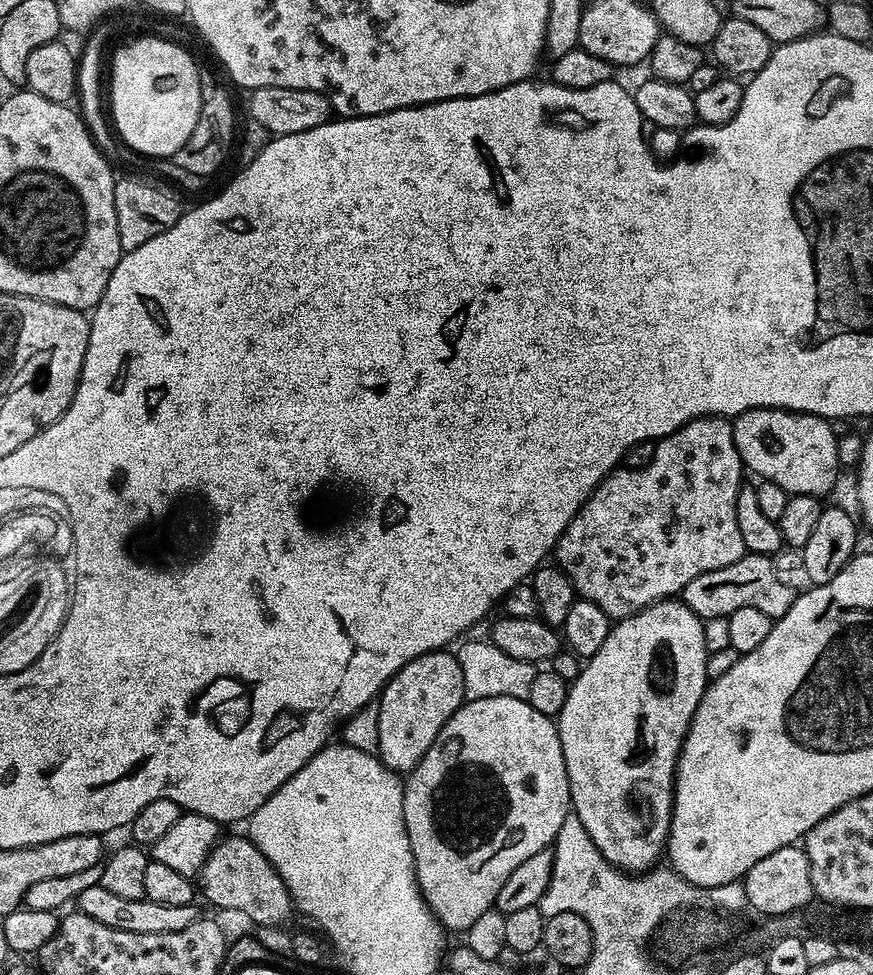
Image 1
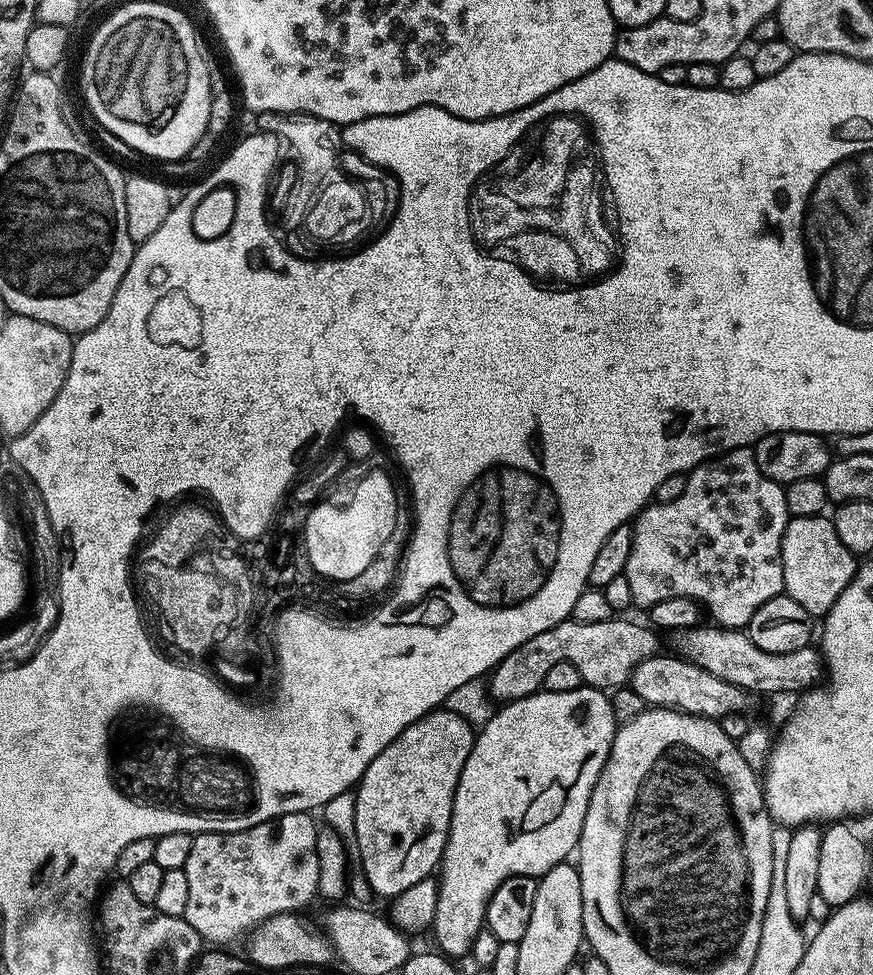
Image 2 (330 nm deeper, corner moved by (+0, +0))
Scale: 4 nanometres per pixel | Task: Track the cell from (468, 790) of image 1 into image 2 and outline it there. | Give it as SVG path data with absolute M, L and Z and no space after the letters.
M587 686L566 690L565 692L549 692L547 690L531 692L521 700L507 701L501 708L504 708L501 712L500 709L493 711L491 718L475 733L472 749L466 758L466 766L462 766L462 774L458 778L452 817L450 818L450 834L444 847L444 857L440 859L438 869L438 883L440 885L438 910L434 914L431 931L436 932L436 940L440 943L437 944L439 951L449 958L457 958L456 956L467 957L471 953L474 938L486 924L484 915L488 909L488 899L494 894L494 890L498 890L498 886L502 886L502 882L506 878L511 876L535 876L537 878L545 876L554 866L565 863L571 857L568 856L571 852L573 855L577 851L588 803L592 797L594 786L608 761L608 755L612 749L612 743L616 737L618 727L609 693L599 688Z

